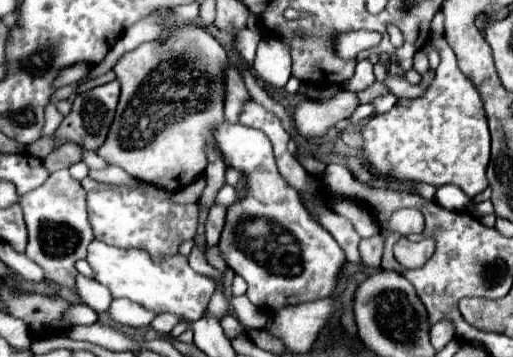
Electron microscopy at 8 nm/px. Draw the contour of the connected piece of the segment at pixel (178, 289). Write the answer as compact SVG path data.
M93 240L89 244L87 262L95 270L95 280L107 286L113 298L127 298L157 314L169 312L189 322L195 322L203 316L215 292L215 282L203 274L197 274L189 266L187 256L181 256L179 252L173 256L163 256L161 262L153 262L151 254L145 250L137 250L137 248L125 250Z

